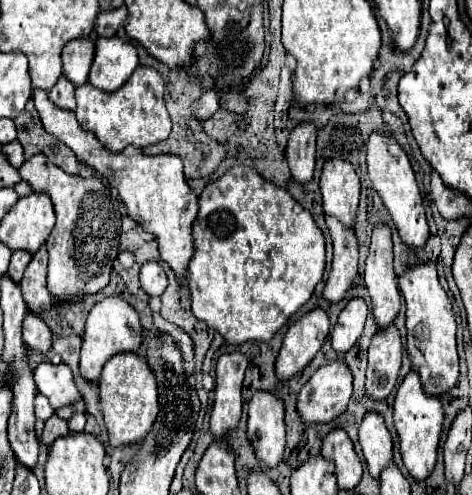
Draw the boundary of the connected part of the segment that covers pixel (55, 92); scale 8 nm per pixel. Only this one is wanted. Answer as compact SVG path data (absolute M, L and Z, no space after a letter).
M62 75L62 77L58 79L58 83L54 85L54 89L48 93L48 97L50 97L50 101L52 101L54 105L58 105L58 107L62 107L62 109L74 111L74 109L76 109L74 89L76 89L76 87Z

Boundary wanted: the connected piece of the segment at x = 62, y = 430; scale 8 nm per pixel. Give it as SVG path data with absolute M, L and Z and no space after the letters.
M54 413L54 415L46 421L46 427L44 427L44 433L42 433L42 443L50 447L58 437L64 437L66 433L70 433L68 421L58 419L58 415Z

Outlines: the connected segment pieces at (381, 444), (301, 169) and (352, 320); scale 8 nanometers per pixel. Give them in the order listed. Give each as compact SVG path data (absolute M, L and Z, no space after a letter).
M368 413L360 423L358 435L368 471L374 479L380 479L382 471L392 465L392 437L384 425L384 419L376 413Z
M312 123L298 125L288 139L286 161L296 183L310 183L316 167L316 129Z
M352 299L348 301L348 305L342 309L338 323L330 335L332 341L332 349L338 355L348 353L356 341L360 339L362 331L364 331L364 321L368 315L368 305L364 299Z

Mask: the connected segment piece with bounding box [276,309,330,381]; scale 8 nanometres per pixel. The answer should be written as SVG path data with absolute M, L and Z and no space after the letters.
M314 309L288 329L276 359L276 377L280 381L292 379L314 359L328 337L328 325L326 311Z

